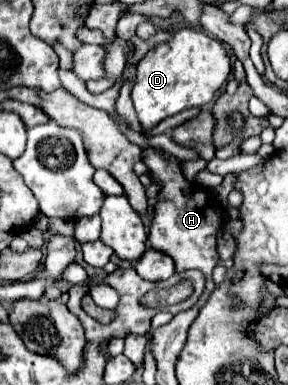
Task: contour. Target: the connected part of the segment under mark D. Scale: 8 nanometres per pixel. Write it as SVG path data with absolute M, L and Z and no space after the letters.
M193 28L177 30L169 42L153 48L137 64L137 82L133 86L131 100L141 128L151 130L167 116L209 104L215 92L225 84L229 72L231 60L219 40Z

